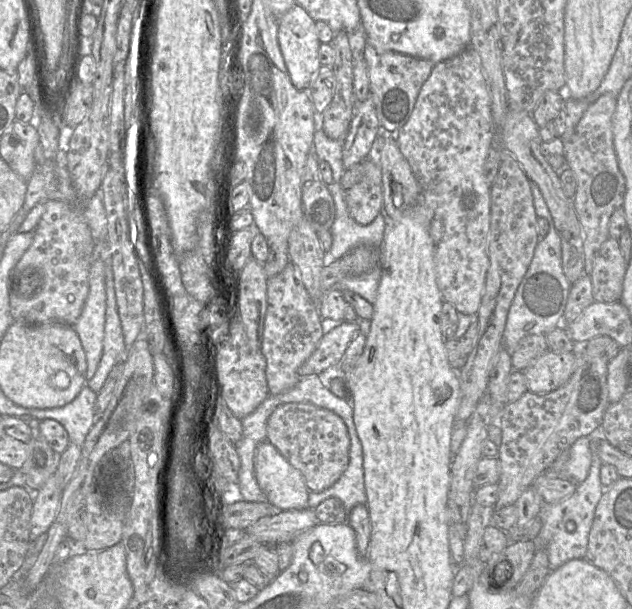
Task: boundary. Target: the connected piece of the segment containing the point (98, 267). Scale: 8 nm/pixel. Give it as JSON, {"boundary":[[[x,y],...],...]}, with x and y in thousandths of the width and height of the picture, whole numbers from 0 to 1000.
{"boundary":[[[149,425],[146,430],[139,468],[139,484],[116,535],[134,578],[138,624],[144,622],[150,614],[163,575],[168,483],[165,432],[160,425]]]}

